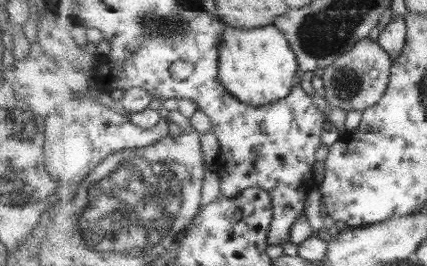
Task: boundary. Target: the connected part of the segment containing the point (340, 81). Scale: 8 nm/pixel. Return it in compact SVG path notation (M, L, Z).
M369 37L359 40L344 56L337 58L334 65L325 70L323 75L326 102L331 108L360 110L364 112L374 105L378 105L387 93L391 81L391 68L395 62L388 52Z

